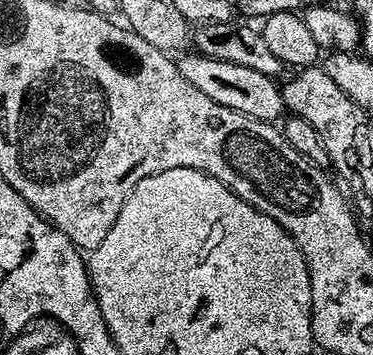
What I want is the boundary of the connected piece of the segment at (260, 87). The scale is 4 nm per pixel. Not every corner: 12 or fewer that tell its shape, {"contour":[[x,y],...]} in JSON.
{"contour":[[202,54],[180,55],[185,82],[213,102],[275,122],[272,77]]}

